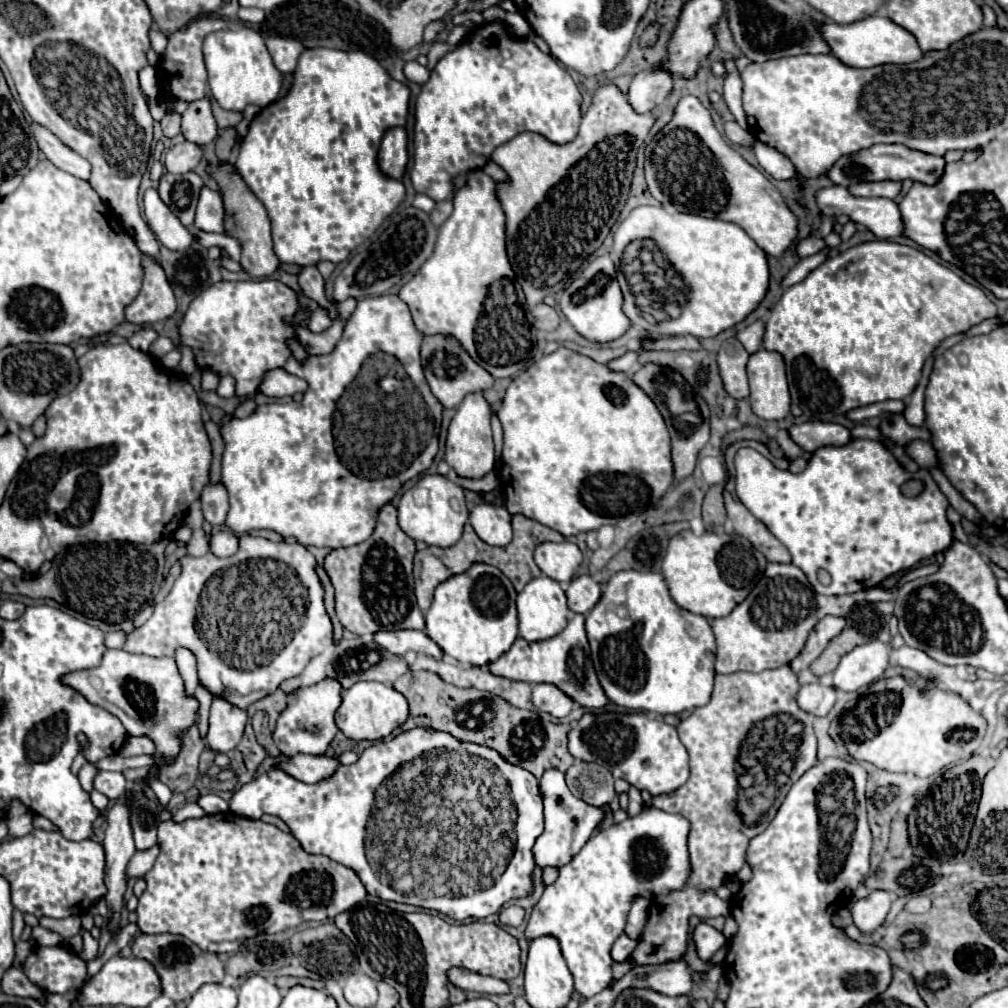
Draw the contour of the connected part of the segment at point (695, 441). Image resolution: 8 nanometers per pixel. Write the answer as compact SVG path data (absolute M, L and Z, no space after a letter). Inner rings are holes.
M654 363L644 365L638 373L632 375L632 381L644 389L644 393L654 401L654 405L658 407L658 411L662 413L666 427L670 431L672 437L672 465L674 465L674 479L684 481L686 477L692 475L694 465L696 465L696 455L698 451L706 445L708 437L710 437L710 429L708 429L708 405L704 403L704 399L692 391L692 387L684 381L684 377L668 367L660 367Z

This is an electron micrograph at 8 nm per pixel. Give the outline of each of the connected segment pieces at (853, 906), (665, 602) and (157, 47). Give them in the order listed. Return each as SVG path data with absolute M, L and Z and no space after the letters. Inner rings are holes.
M872 891L868 897L848 903L854 925L862 931L862 935L870 935L876 927L884 923L890 911L890 903L892 903L892 893L888 891Z
M620 571L616 573L594 609L586 615L586 633L592 649L592 661L606 697L626 709L656 711L678 715L710 701L716 669L716 641L706 617L680 609L670 597L670 589L660 573Z
M150 31L150 43L152 43L152 49L162 57L166 51L166 45L168 45L168 37L160 31Z

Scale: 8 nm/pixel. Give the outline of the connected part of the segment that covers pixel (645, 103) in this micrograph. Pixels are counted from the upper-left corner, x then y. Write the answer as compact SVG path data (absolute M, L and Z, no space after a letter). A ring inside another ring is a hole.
M650 67L634 77L626 97L630 105L634 105L636 113L648 113L666 99L672 89L672 81L674 77L670 73Z

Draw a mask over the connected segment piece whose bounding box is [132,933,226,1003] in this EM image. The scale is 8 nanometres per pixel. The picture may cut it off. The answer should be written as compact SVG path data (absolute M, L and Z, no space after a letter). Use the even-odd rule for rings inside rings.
M140 933L136 935L132 943L132 957L150 961L154 965L160 981L162 981L162 995L170 997L174 1003L190 999L200 985L204 983L222 983L224 979L224 963L218 959L216 953L206 953L198 949L190 939L182 935L172 935L172 933L160 933L160 935L146 935Z

